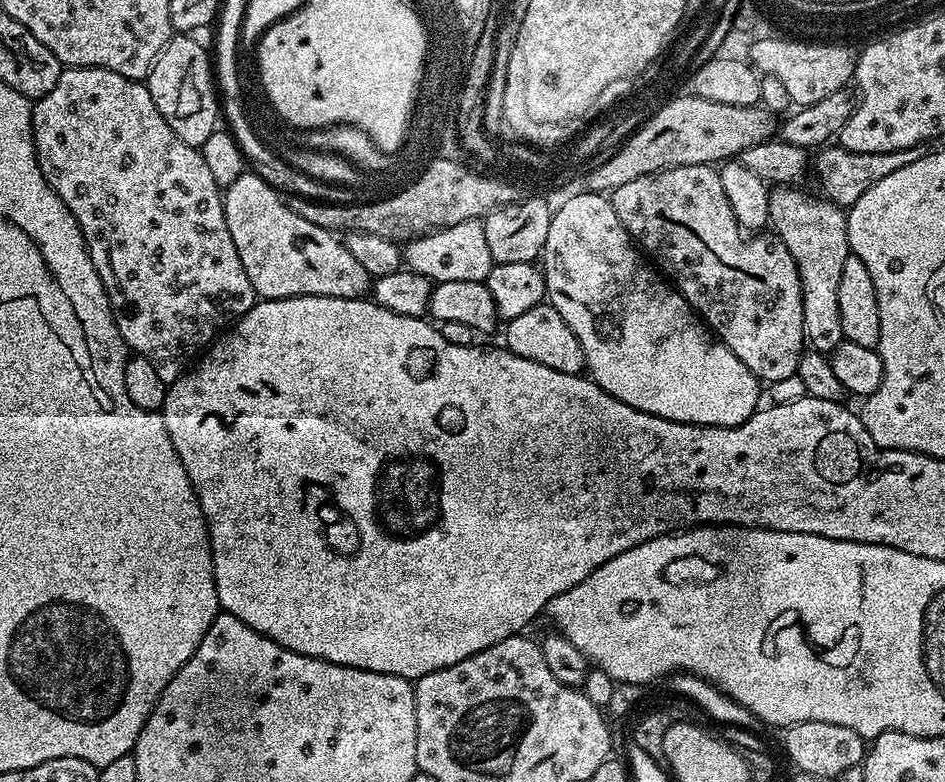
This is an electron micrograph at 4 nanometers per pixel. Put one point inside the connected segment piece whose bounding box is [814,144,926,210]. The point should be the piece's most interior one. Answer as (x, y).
(844, 176)

